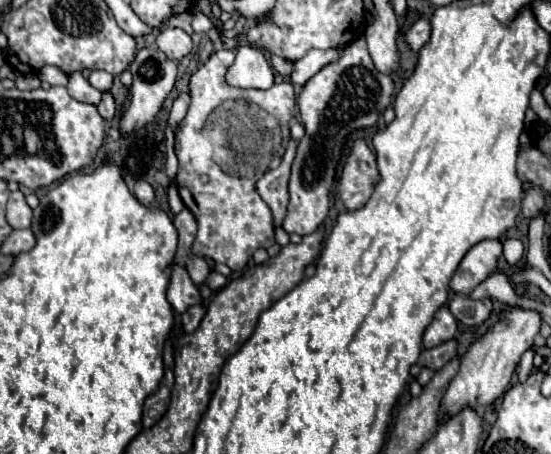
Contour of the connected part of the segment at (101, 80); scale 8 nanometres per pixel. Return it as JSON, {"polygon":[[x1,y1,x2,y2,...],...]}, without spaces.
{"polygon":[[101,70,91,72,87,80,89,80,91,86,95,86,97,90,109,90,111,84,113,84,113,76,111,76,109,72,101,72]]}

